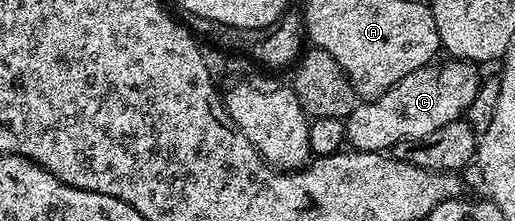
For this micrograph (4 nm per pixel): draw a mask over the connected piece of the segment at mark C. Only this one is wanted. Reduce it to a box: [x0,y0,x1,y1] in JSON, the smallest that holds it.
[345,59,483,153]

